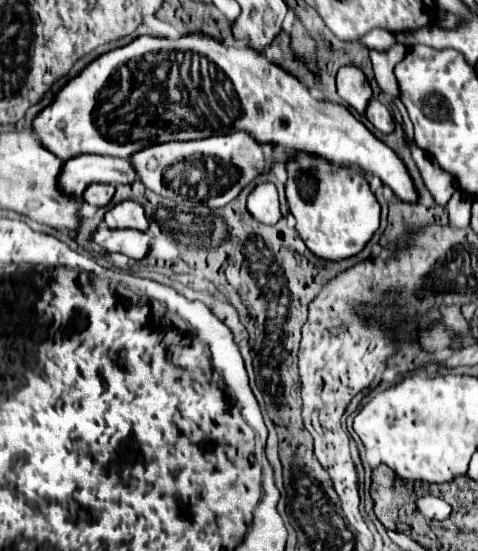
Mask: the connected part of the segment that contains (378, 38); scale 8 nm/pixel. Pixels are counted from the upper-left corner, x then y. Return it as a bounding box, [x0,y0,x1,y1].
[362,30,396,50]

